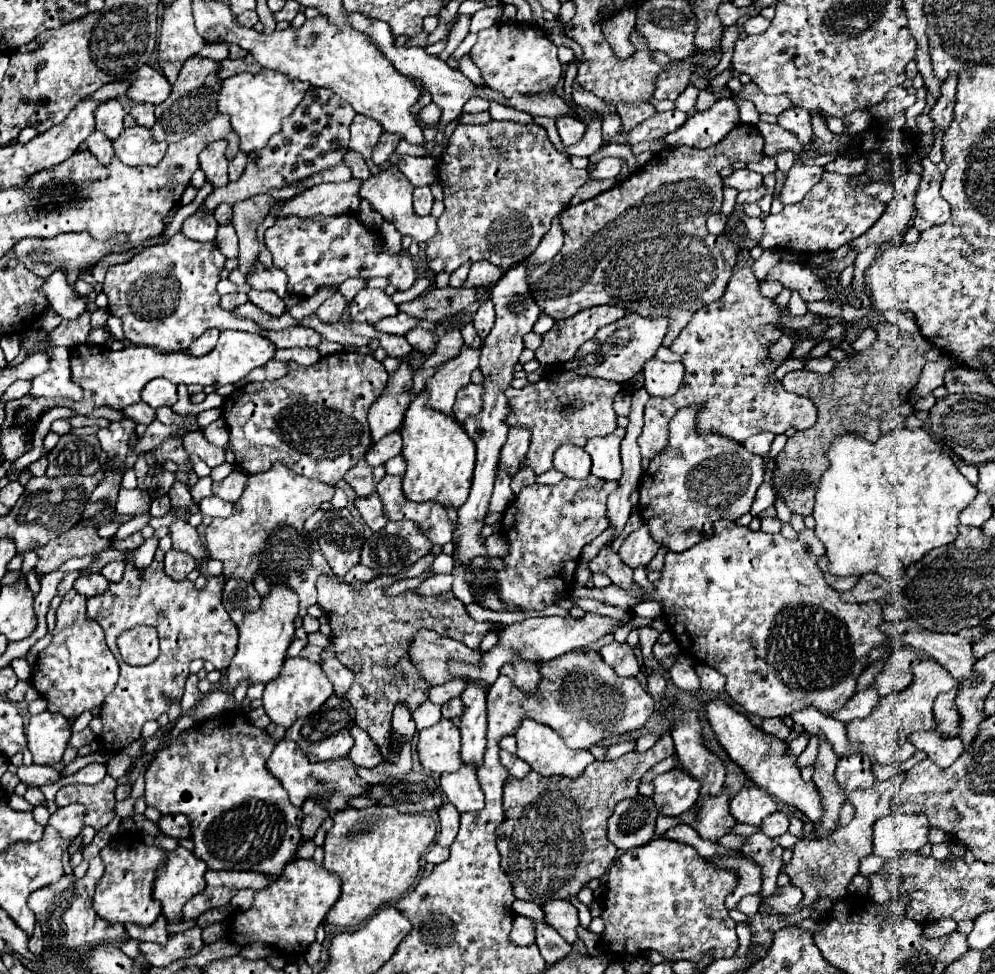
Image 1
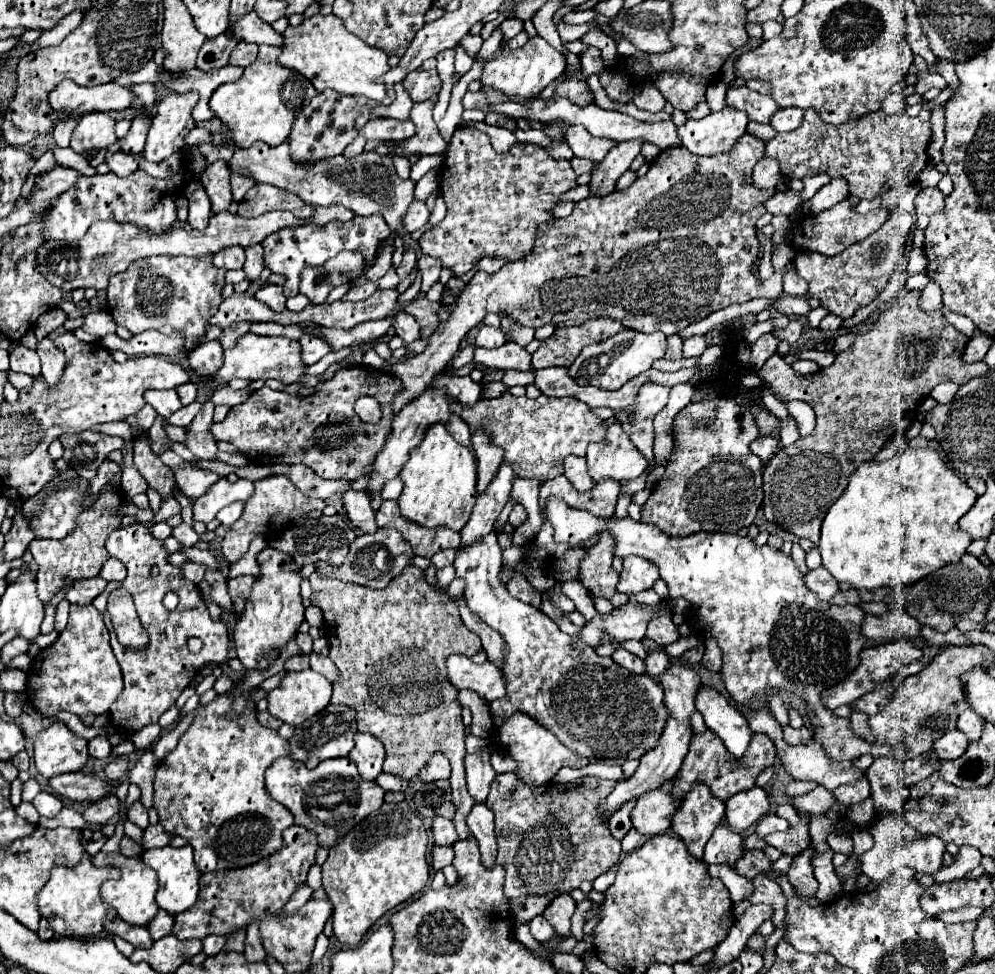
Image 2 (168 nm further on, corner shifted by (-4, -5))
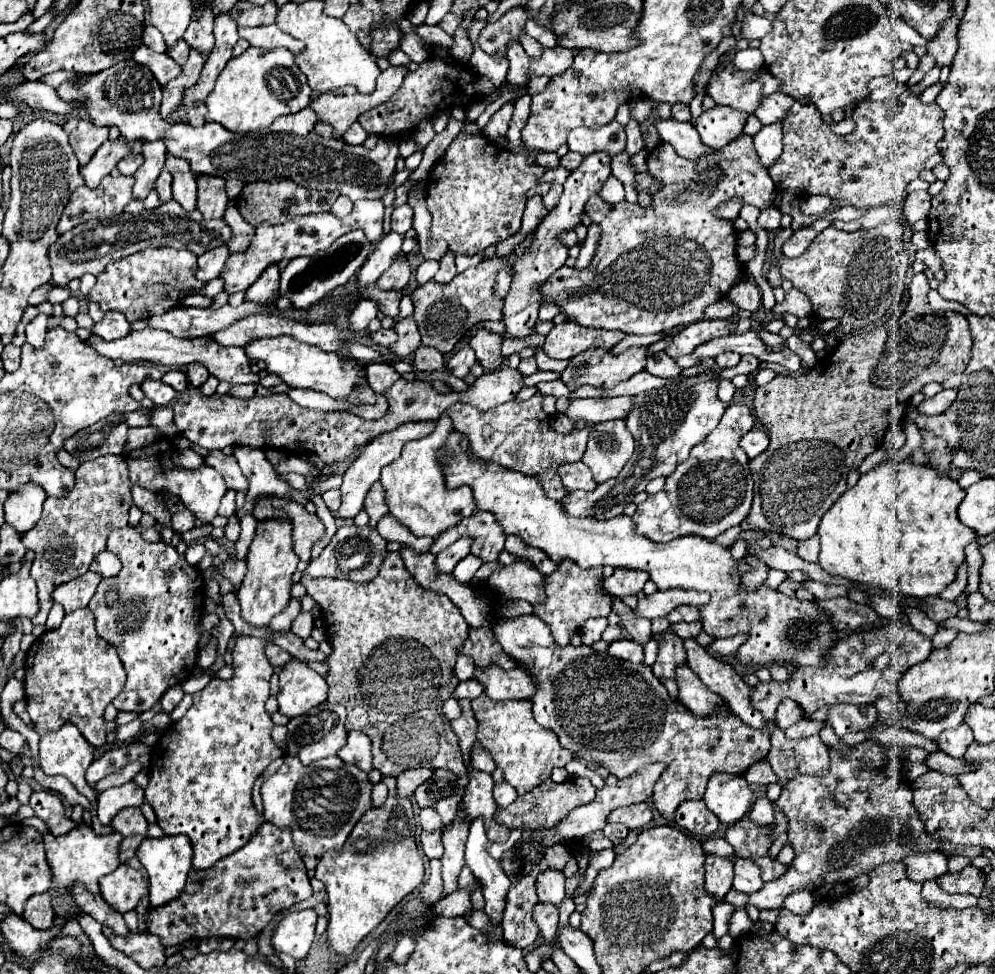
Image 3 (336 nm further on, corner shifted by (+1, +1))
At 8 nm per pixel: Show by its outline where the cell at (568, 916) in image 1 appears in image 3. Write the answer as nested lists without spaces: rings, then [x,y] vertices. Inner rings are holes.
[[[542,871],[536,877],[536,891],[540,901],[552,903],[552,905],[560,905],[564,899],[564,873],[562,871]]]

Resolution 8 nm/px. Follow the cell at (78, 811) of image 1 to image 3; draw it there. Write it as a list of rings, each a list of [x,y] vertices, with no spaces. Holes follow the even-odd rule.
[[[134,781],[120,787],[112,787],[98,795],[98,819],[102,825],[110,825],[114,815],[124,807],[140,807],[144,803],[144,789]]]

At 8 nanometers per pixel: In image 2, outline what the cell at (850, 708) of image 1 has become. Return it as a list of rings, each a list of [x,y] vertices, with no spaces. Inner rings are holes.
[[[859,711],[859,713],[853,713],[849,727],[851,727],[851,731],[853,731],[857,737],[861,737],[861,739],[873,743],[873,735],[871,735],[871,731],[869,731],[867,719],[869,719],[867,713],[861,713],[861,711]]]

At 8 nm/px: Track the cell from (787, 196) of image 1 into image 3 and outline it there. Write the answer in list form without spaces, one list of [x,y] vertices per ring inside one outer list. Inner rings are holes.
[[[768,207],[768,209],[764,209],[764,211],[760,213],[758,225],[760,225],[762,229],[766,229],[766,231],[776,231],[776,229],[780,227],[780,217],[782,217],[782,213],[780,213],[776,207]]]

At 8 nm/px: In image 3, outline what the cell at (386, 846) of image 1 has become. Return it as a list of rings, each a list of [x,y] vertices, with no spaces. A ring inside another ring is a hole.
[[[382,779],[390,795],[382,807],[364,813],[364,819],[356,823],[346,845],[334,853],[322,855],[316,867],[316,879],[326,885],[328,891],[328,941],[336,953],[350,957],[358,943],[372,933],[378,923],[424,881],[424,863],[416,847],[416,819],[410,799],[396,797],[396,779]]]

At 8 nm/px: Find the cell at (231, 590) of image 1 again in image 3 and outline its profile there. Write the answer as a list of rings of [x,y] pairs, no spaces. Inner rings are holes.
[[[228,557],[222,565],[222,575],[226,579],[230,579],[234,583],[234,587],[240,587],[240,581],[246,575],[246,561],[236,559],[236,557]]]

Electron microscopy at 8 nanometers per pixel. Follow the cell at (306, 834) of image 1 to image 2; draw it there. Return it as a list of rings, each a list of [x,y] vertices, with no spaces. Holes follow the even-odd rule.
[[[305,827],[285,829],[283,839],[283,849],[257,865],[201,875],[201,893],[197,897],[197,905],[175,917],[173,935],[177,939],[205,939],[211,933],[229,935],[239,927],[249,925],[253,917],[263,919],[277,913],[293,895],[297,885],[305,883],[307,871],[315,863],[315,853],[319,849],[317,837],[313,837],[313,833],[309,833]]]

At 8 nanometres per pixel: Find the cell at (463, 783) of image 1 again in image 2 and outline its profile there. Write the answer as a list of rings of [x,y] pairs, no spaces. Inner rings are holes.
[[[475,803],[469,817],[467,817],[467,827],[475,835],[481,851],[481,861],[491,867],[495,863],[497,855],[497,843],[495,843],[495,833],[493,833],[493,813],[485,803]]]

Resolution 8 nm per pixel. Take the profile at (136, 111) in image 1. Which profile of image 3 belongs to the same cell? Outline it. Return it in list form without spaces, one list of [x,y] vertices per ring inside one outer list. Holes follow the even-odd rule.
[[[118,139],[118,141],[106,141],[104,147],[100,147],[100,151],[92,157],[92,161],[84,167],[80,167],[80,173],[86,181],[86,185],[90,189],[98,187],[100,181],[110,175],[110,171],[118,165],[120,159],[124,159],[124,155],[130,155],[130,149],[126,147],[126,139]]]

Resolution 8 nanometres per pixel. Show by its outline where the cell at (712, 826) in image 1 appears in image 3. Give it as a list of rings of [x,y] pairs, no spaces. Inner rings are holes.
[[[706,855],[704,889],[716,899],[724,899],[724,895],[732,889],[732,863],[728,857]]]

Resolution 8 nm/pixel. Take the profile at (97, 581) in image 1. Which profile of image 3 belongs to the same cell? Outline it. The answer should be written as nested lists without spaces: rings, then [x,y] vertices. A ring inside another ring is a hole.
[[[88,571],[88,573],[64,583],[64,585],[56,587],[56,591],[52,593],[52,599],[64,607],[64,613],[84,609],[88,605],[88,601],[92,599],[92,595],[96,593],[100,579],[102,577],[98,573]]]

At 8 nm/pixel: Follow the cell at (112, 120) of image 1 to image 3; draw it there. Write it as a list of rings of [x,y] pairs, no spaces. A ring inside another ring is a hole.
[[[70,119],[64,123],[64,131],[68,133],[70,145],[80,161],[80,165],[86,165],[92,155],[98,151],[98,147],[108,139],[106,127],[96,127],[88,119]]]

